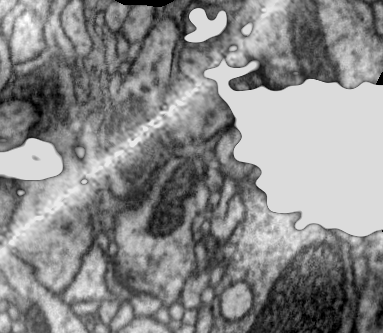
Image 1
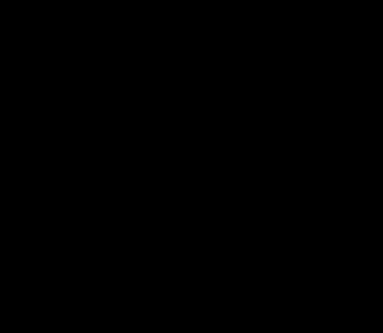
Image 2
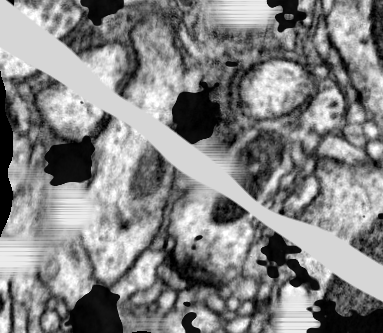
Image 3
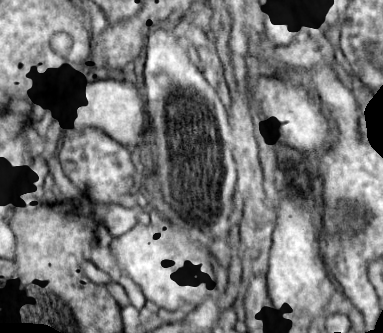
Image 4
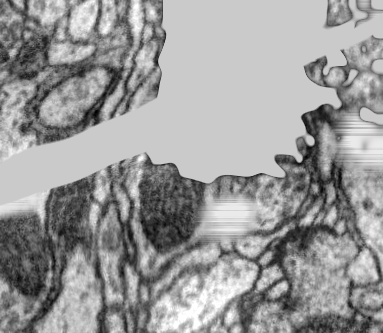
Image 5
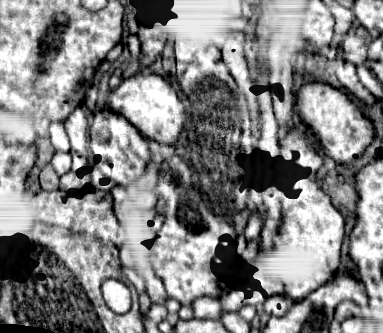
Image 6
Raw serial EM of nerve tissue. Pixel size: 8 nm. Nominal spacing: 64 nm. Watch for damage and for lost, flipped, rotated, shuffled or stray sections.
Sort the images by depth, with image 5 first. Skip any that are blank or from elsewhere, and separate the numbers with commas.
5, 4, 6, 1, 3

